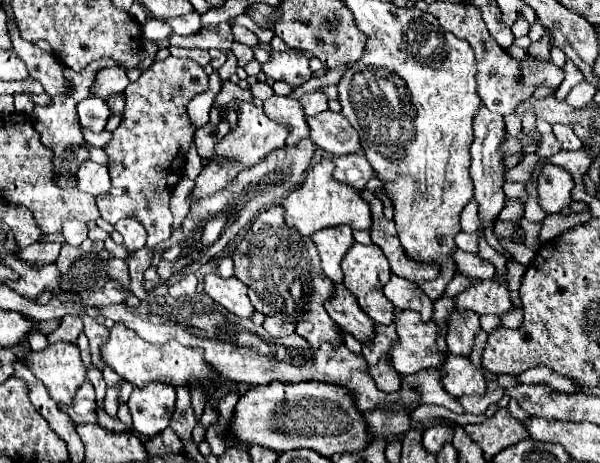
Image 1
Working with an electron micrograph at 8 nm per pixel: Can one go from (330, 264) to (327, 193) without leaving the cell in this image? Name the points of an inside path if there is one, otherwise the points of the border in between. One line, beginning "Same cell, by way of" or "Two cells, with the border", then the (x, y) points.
Two cells, with the border (311, 238), (316, 231), (326, 227), (349, 225), (353, 230)

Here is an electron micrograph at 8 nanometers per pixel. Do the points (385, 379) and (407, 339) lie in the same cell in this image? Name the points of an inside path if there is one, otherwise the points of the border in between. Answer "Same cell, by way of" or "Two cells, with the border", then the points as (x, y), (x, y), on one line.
Two cells, with the border (392, 325), (396, 326), (398, 338), (390, 349), (390, 357), (394, 369), (401, 376)

